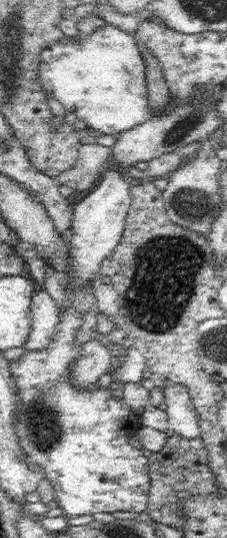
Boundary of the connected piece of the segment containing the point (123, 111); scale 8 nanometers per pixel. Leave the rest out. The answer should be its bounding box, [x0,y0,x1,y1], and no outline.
[38,24,153,134]

